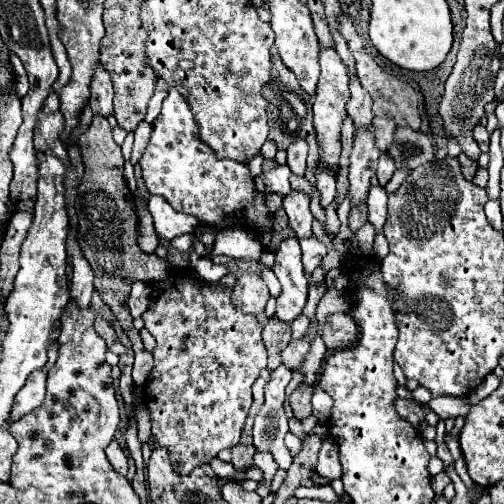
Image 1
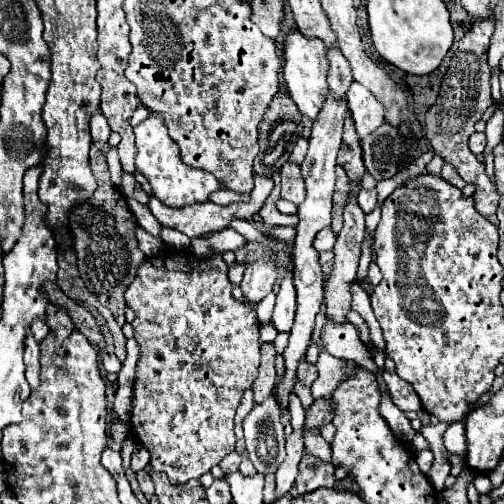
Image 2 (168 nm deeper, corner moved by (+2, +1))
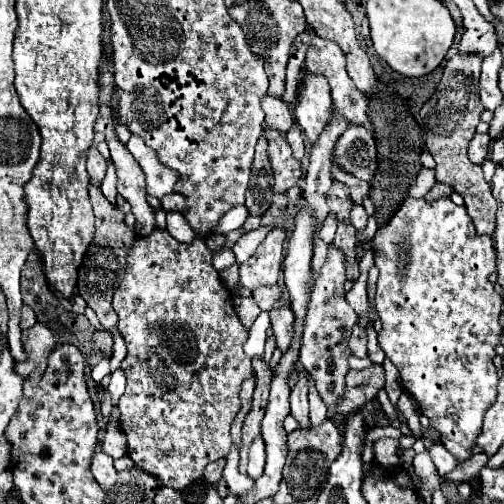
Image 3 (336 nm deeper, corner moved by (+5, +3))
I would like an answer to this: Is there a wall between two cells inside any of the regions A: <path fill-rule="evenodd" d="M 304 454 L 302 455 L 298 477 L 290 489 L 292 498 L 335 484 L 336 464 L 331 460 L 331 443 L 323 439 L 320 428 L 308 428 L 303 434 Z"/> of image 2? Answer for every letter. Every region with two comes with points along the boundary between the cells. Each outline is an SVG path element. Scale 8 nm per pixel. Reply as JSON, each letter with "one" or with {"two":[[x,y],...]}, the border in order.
{"A":{"two":[[305,450],[324,460],[331,460]]}}

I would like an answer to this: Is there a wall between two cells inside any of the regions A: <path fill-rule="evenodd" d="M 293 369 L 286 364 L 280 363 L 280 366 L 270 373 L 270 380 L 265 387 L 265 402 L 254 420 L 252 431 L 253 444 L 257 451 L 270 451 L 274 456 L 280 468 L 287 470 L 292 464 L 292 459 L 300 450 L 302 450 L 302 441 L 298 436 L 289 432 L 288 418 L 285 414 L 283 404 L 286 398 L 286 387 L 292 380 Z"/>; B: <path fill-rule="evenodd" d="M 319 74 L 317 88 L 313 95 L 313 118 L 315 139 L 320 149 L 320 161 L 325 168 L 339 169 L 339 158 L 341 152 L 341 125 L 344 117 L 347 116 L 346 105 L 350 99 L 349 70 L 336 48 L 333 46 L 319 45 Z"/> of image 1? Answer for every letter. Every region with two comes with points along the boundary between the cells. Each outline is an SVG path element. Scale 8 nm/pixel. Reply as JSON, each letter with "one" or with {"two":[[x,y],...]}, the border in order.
{"A":{"two":[[288,432],[283,437],[283,440],[287,450],[293,457]]},"B":"one"}

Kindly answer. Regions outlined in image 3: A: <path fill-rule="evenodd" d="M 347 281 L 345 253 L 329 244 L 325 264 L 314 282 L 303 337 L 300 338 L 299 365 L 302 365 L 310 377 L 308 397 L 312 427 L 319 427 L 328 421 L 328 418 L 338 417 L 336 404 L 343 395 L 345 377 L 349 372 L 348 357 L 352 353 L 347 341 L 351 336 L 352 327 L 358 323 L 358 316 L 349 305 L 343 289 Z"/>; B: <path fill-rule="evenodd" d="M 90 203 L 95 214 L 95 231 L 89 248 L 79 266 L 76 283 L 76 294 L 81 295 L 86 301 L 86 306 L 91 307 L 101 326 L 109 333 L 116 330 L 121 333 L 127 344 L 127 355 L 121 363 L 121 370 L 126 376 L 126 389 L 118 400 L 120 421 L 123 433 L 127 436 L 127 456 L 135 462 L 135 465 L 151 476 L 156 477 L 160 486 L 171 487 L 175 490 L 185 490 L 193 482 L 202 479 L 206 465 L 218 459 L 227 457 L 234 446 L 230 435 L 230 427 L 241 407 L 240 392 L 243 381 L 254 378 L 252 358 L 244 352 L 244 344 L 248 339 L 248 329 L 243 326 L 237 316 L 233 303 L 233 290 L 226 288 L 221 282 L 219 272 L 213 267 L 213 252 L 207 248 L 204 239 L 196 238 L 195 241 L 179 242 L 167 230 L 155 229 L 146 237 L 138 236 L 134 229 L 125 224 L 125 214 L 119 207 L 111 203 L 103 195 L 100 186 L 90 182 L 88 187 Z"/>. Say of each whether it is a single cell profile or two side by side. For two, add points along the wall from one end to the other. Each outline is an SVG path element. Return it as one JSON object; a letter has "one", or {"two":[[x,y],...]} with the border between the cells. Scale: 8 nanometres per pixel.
{"A":{"two":[[310,377],[315,383],[318,395],[327,409],[326,415],[328,417]]},"B":{"two":[[137,235],[127,253],[122,280],[111,298],[111,305],[117,317],[116,329]]}}

